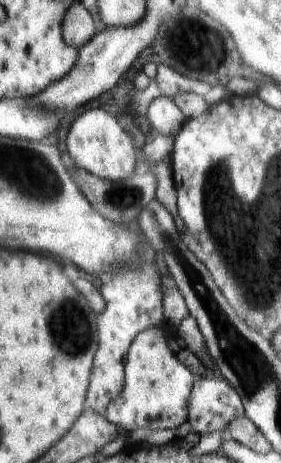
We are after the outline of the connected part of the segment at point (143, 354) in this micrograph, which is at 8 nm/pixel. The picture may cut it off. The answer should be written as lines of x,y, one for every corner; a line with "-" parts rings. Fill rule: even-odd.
157,325
141,331
126,354
123,390
107,405
106,413
103,414
121,431
131,432
136,428
177,428
189,420
189,404
194,388
193,374
169,350
163,329

